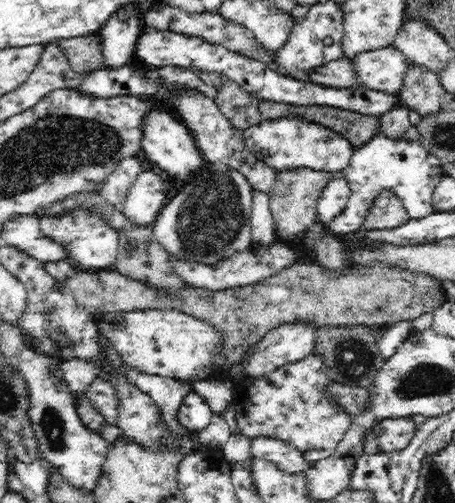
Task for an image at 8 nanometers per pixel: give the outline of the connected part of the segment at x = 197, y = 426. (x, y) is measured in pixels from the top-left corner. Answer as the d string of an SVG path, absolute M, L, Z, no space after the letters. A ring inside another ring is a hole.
M196 392L186 394L183 404L177 413L177 419L188 432L200 432L205 429L212 420L213 411Z

